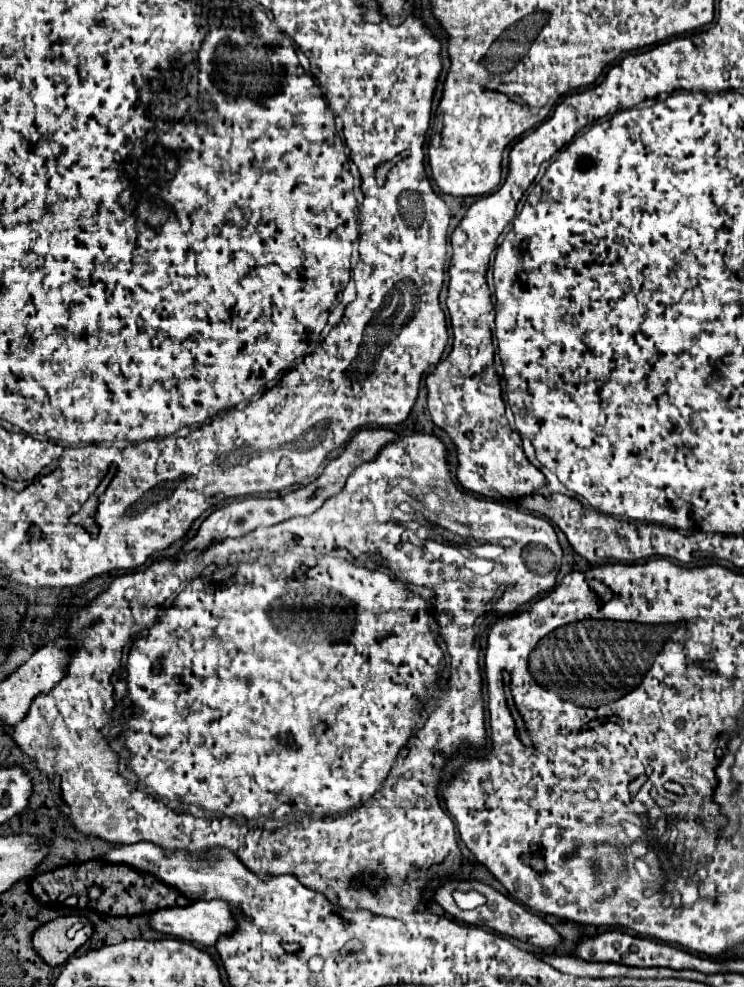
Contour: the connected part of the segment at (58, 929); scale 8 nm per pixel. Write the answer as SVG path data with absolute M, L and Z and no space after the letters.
M60 916L56 920L50 920L48 924L40 926L32 934L32 946L34 952L48 964L48 966L58 966L64 964L64 960L76 952L78 946L82 946L90 934L92 926L84 926L82 930L76 932L74 938L68 938L66 932L72 924L80 922L82 918L78 916Z

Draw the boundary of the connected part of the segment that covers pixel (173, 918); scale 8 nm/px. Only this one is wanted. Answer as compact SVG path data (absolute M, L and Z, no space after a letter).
M222 900L194 902L190 906L176 906L176 908L162 908L158 912L148 914L148 924L152 930L156 930L160 934L180 938L184 942L192 942L198 946L214 946L214 942L218 940L220 934L230 934L236 928L232 912L230 912L228 904L224 904Z

